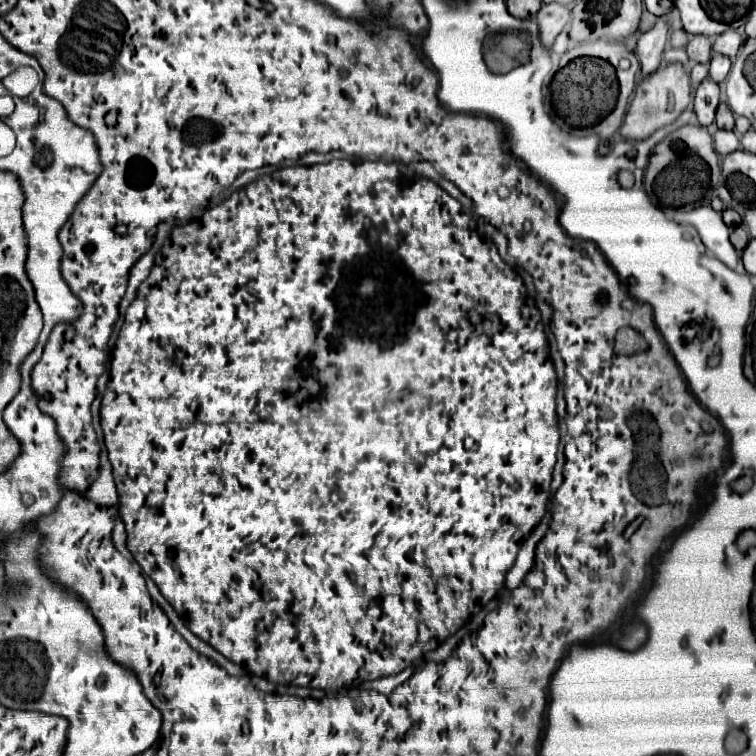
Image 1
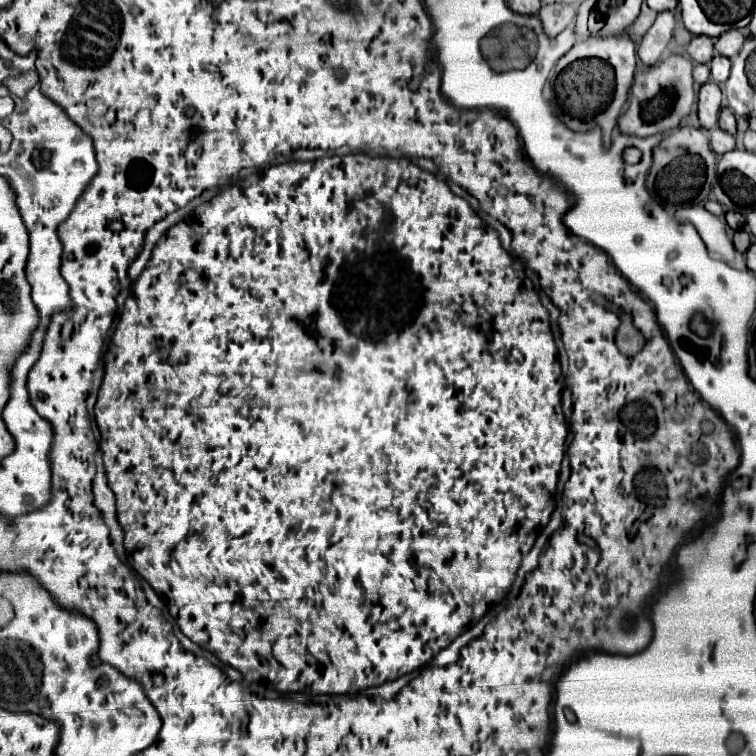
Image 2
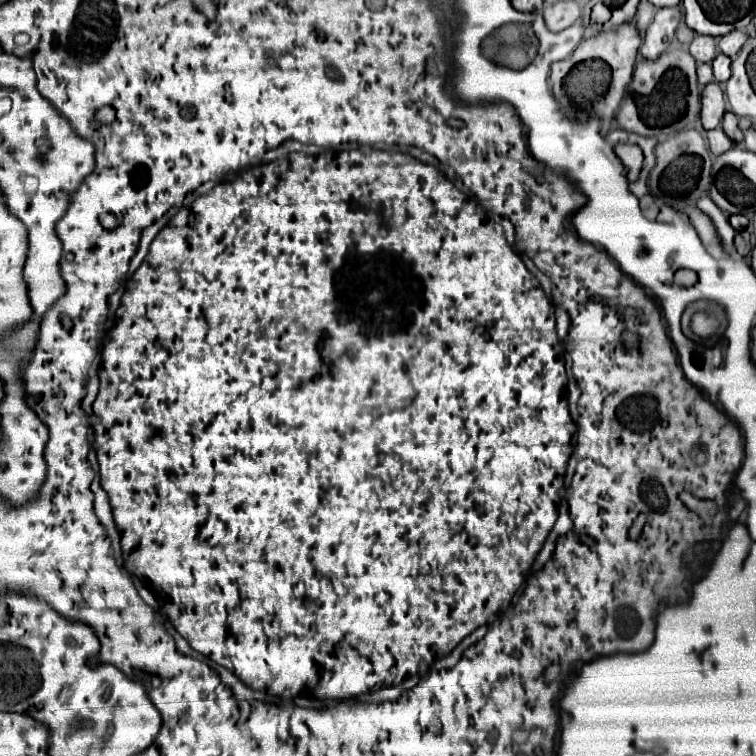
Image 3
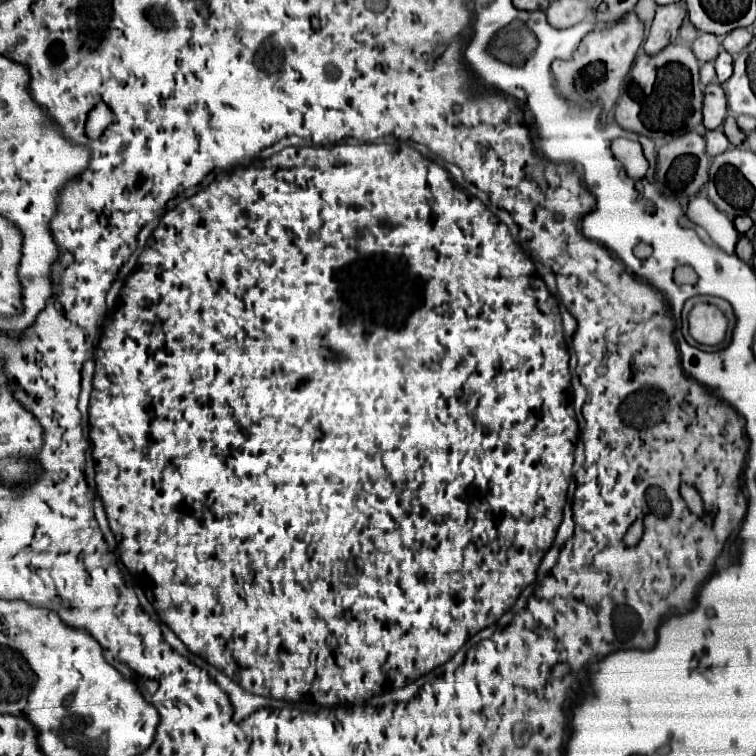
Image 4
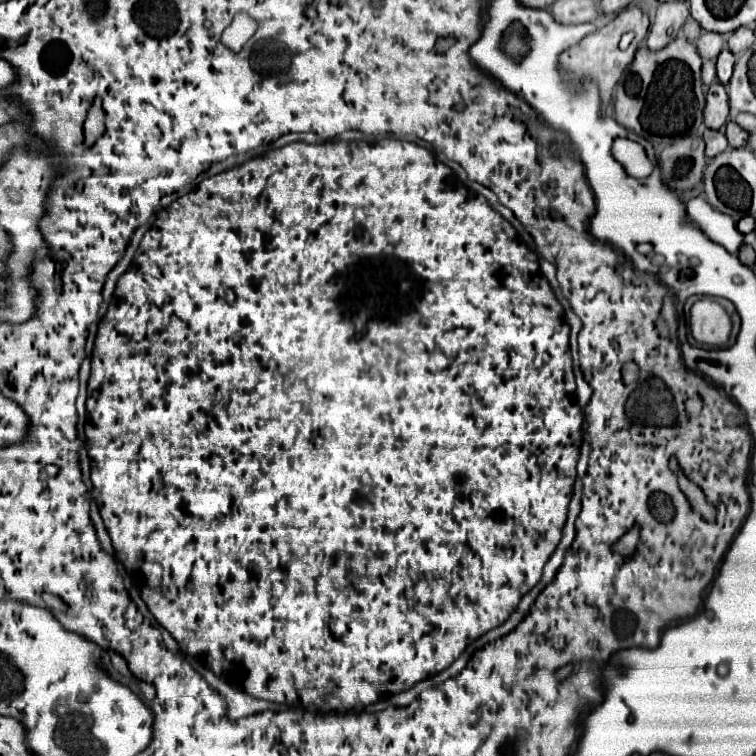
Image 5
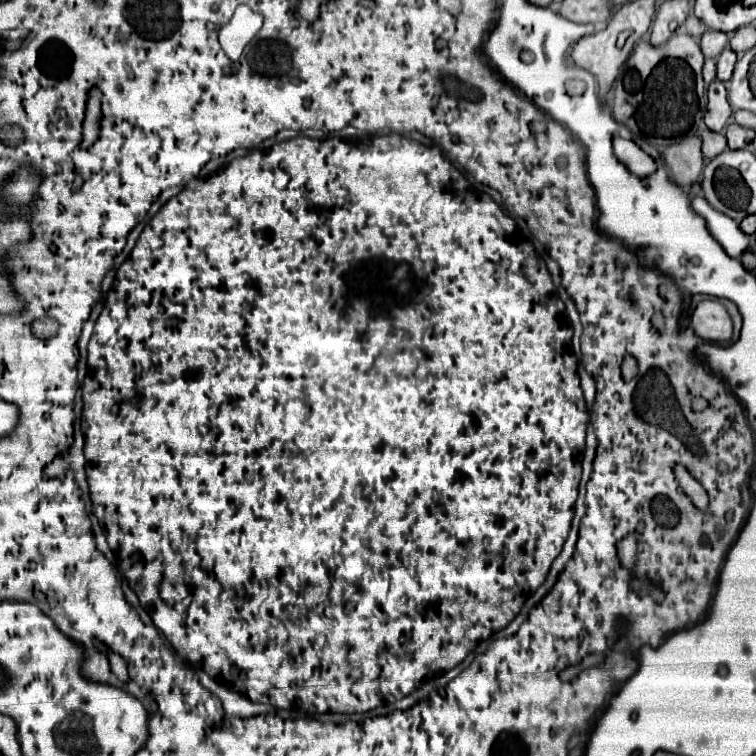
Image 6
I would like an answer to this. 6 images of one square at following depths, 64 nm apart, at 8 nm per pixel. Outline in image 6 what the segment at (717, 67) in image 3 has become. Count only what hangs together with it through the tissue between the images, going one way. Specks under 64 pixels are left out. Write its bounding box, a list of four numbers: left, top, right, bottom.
[718,46,736,82]

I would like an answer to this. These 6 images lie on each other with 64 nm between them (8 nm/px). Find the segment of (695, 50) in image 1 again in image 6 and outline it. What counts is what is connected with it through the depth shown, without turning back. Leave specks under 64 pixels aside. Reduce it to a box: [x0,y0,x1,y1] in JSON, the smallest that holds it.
[700,30,728,58]

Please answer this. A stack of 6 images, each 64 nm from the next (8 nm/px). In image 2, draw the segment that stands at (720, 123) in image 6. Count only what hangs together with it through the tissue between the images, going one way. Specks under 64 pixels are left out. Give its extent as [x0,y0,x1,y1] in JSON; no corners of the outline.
[698,82,722,130]

